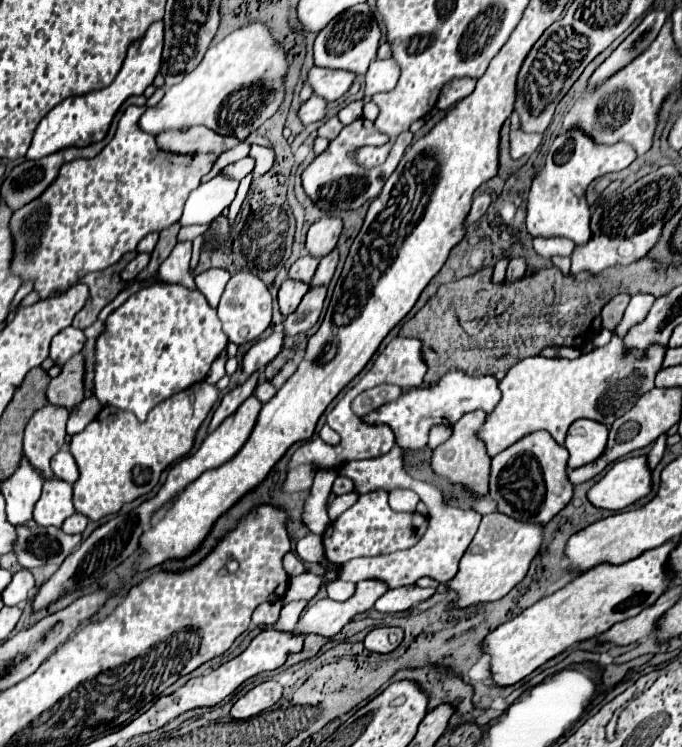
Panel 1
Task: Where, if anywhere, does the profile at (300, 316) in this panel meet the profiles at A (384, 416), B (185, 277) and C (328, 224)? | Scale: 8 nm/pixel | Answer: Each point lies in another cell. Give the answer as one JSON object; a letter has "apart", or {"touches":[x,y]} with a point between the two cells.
{"A":"apart","B":"apart","C":"apart"}

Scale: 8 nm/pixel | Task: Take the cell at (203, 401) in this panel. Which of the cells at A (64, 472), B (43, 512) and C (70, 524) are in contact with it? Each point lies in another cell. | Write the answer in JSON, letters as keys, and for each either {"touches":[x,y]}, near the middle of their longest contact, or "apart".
{"A":{"touches":[76,464]},"B":{"touches":[71,498]},"C":{"touches":[83,515]}}

